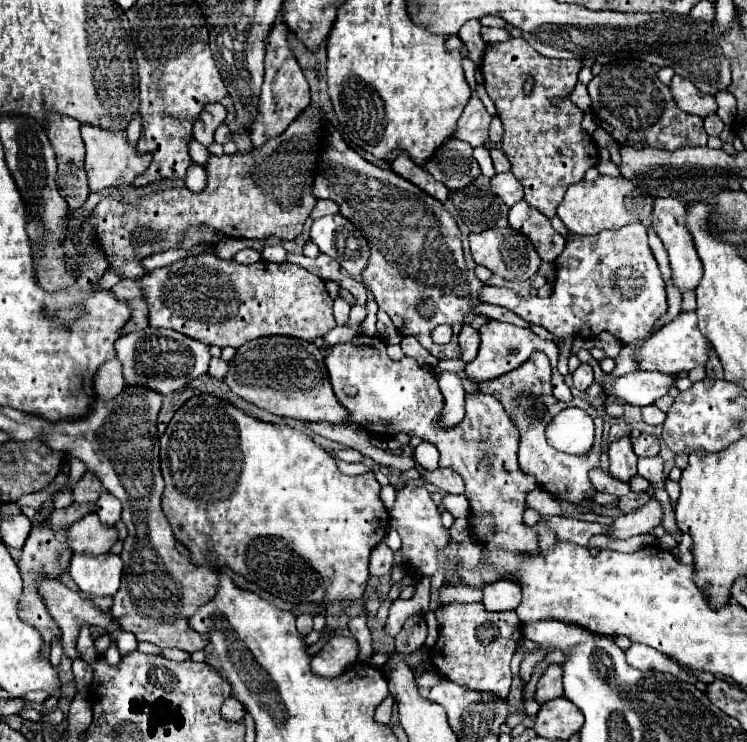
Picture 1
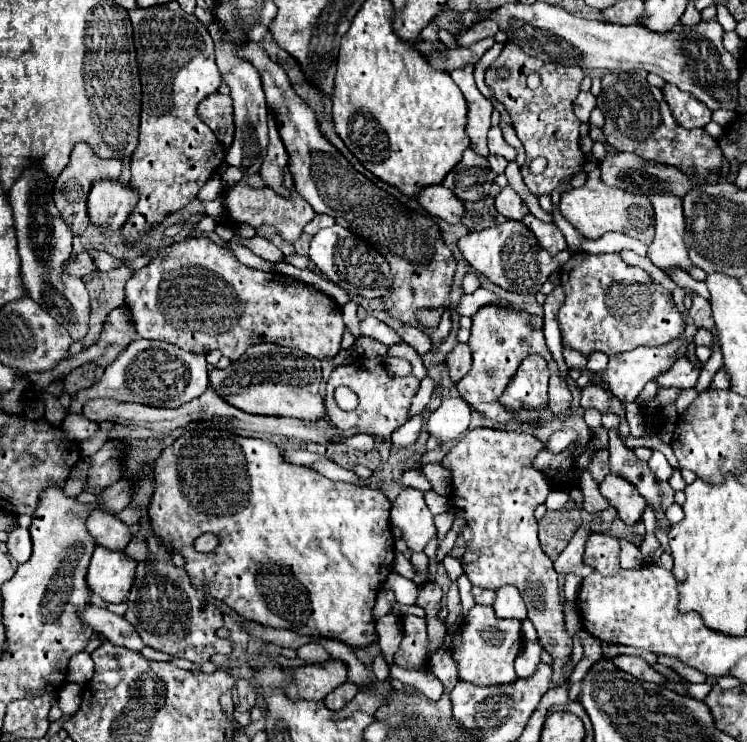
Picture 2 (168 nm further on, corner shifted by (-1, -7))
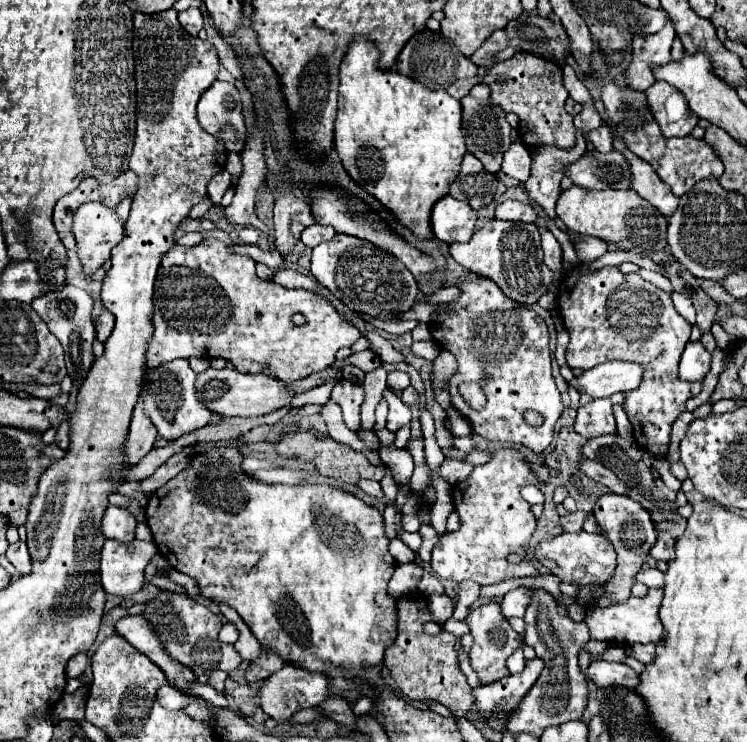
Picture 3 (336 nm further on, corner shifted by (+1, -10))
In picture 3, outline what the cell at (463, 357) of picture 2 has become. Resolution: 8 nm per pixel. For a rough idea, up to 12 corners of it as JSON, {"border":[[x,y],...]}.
{"border":[[441,349],[433,361],[435,399],[451,405],[449,379],[457,373],[455,357]]}

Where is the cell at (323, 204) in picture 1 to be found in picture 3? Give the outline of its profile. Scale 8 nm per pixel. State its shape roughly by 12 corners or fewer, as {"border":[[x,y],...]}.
{"border":[[309,225],[301,233],[307,247],[329,241],[335,235],[333,227]]}

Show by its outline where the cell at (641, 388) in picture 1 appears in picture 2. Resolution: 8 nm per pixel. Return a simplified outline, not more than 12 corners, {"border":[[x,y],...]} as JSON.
{"border":[[683,356],[657,378],[663,388],[693,388],[701,366]]}

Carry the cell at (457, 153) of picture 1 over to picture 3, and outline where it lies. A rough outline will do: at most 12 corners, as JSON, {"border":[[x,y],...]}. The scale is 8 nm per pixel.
{"border":[[465,155],[449,195],[475,211],[489,205],[497,175]]}

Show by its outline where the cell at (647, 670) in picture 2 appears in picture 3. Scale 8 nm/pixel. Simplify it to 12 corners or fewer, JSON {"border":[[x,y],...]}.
{"border":[[597,659],[587,677],[597,687],[637,687],[639,673],[625,663]]}

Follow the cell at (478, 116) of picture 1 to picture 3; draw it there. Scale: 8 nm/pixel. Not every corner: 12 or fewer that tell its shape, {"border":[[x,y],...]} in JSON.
{"border":[[519,141],[505,151],[501,171],[529,179],[531,153]]}

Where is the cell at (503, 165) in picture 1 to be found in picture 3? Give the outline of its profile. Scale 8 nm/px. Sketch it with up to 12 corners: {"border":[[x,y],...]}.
{"border":[[463,97],[467,151],[499,173],[511,125],[491,101]]}

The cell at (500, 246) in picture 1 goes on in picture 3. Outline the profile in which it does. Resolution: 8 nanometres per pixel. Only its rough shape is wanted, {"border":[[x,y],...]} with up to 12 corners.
{"border":[[491,219],[449,253],[513,301],[553,281],[535,223]]}

